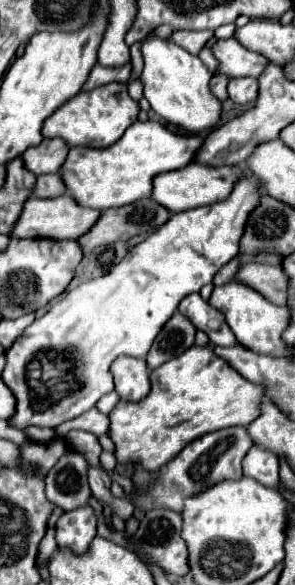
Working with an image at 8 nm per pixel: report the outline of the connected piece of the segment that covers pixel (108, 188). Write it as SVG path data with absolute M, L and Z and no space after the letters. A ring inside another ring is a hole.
M137 120L113 146L101 150L87 146L71 148L63 164L63 184L79 206L95 210L127 206L151 194L151 180L157 174L191 164L201 142L199 136L179 136L159 122Z

